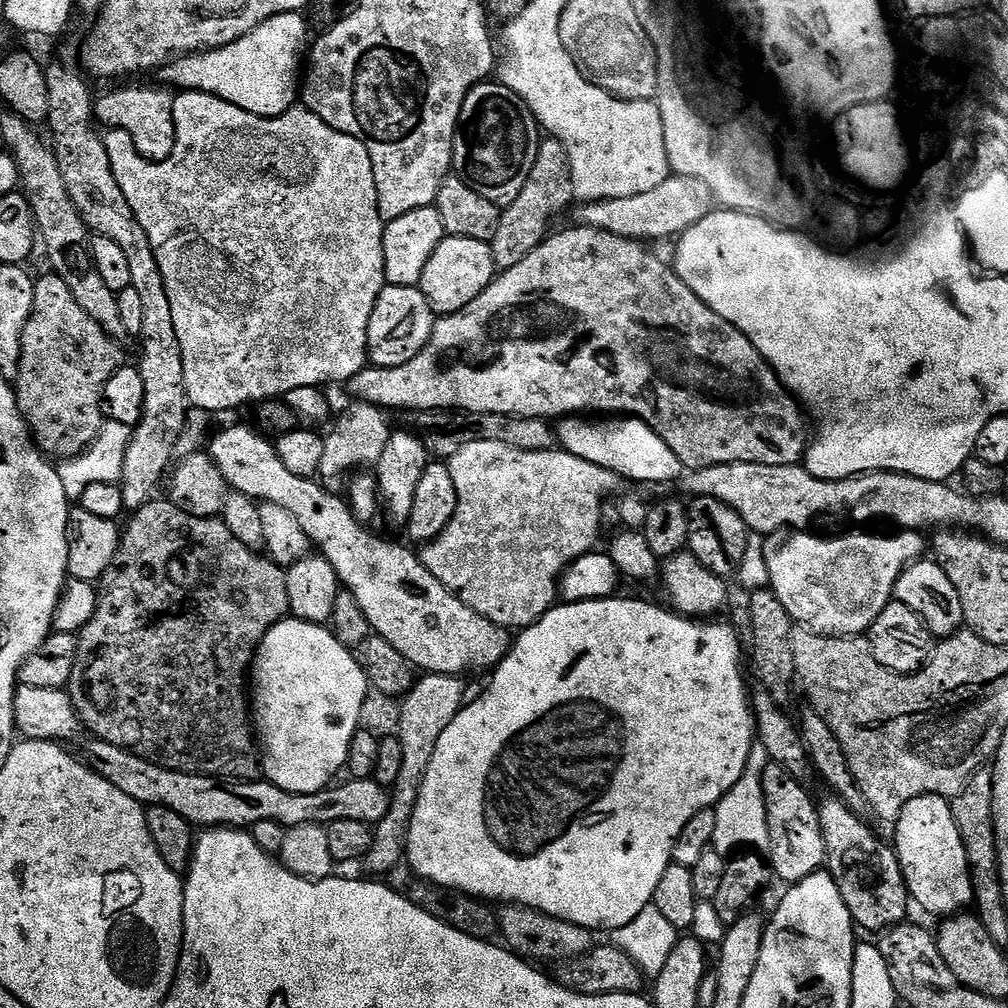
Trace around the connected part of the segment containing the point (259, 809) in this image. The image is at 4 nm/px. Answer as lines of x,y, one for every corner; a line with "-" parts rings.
88,738
88,741
85,742
82,759
99,776
106,778
106,782
110,782
118,790
122,790
122,794
130,794
130,798
134,798
138,803
145,806
174,810
174,814
182,814
182,818
186,818
189,824
200,830
209,828
248,830
251,829
253,824
266,822
267,820
282,824
286,829
294,826
306,826
307,824
327,826
334,822
366,822
375,826
386,814
390,795
389,789
380,785
375,778
371,780
348,778
345,779
345,784
336,782
320,792
298,794
297,792
282,790
277,784
273,784
264,778
229,782
218,780
214,776
195,776
194,774
175,772
169,768
163,768
154,762
143,760
141,756
135,756
133,752
127,752
125,748
119,748
110,742
95,738

